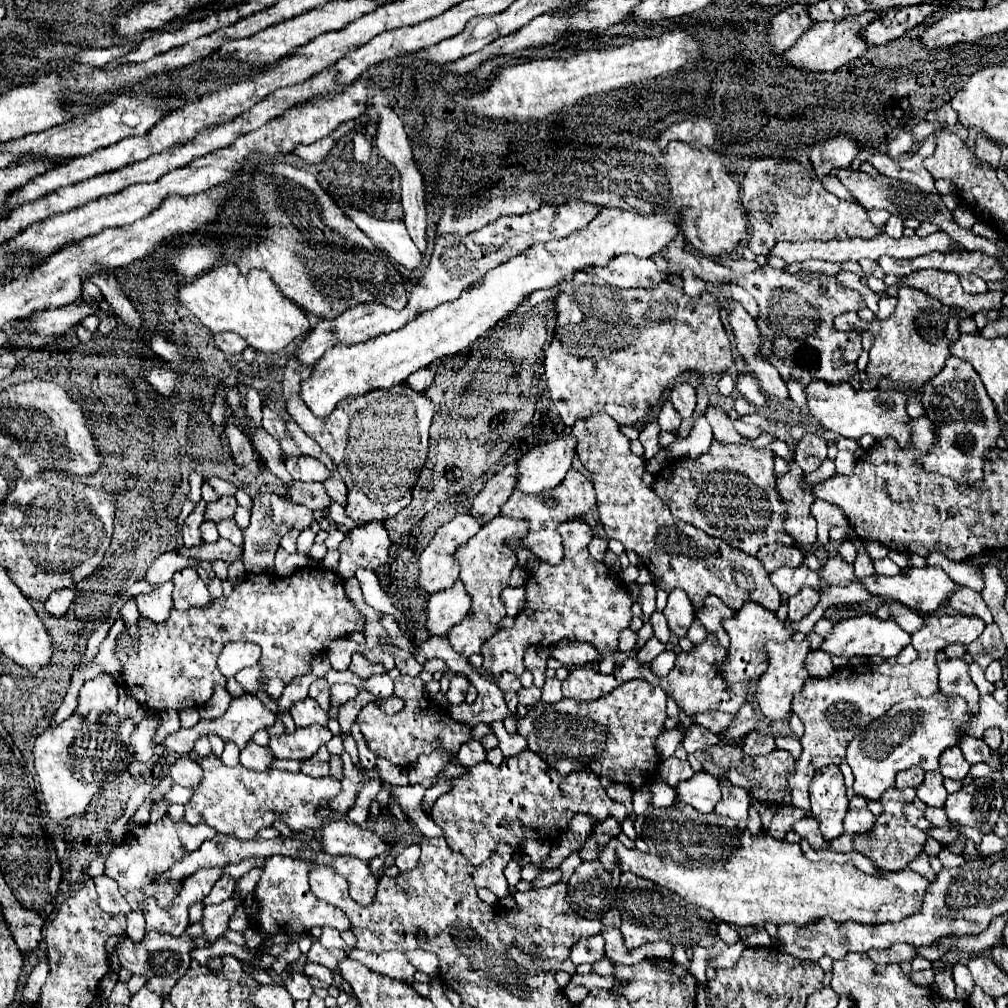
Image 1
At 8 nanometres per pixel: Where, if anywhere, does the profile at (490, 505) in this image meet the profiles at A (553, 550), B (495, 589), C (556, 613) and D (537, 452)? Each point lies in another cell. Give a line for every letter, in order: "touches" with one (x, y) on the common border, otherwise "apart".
A: touches (505, 501)
B: touches (492, 518)
C: apart
D: touches (518, 474)

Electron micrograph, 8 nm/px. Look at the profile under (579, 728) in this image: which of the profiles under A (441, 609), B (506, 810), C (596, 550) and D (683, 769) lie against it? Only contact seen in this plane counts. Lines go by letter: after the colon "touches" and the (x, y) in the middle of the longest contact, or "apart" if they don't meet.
A: apart
B: touches (556, 770)
C: apart
D: touches (658, 767)

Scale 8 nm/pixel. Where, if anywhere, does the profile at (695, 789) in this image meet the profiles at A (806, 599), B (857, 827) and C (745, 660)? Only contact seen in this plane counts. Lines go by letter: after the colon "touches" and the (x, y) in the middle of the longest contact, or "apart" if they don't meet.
A: apart
B: apart
C: apart

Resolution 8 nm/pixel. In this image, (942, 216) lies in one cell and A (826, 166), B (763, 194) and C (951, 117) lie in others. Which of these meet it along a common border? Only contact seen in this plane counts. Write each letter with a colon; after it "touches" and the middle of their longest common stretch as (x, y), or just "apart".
A: touches (842, 167)
B: touches (860, 204)
C: apart

